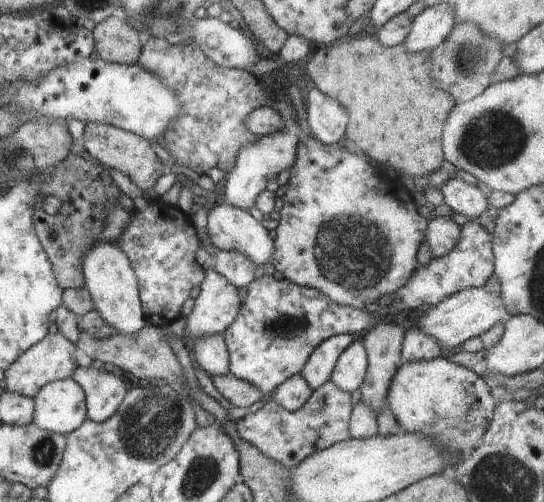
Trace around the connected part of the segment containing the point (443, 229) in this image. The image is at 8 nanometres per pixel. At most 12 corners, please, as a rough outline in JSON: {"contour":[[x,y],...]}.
{"contour":[[450,217],[427,223],[425,241],[433,258],[448,255],[461,227]]}

